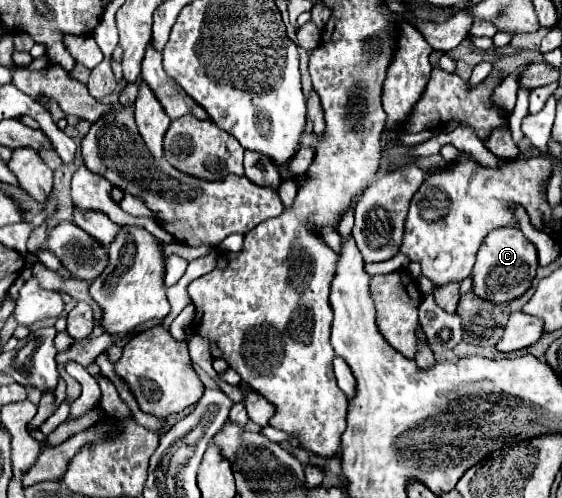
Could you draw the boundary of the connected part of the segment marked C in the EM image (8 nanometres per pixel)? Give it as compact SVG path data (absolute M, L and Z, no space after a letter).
M502 227L496 231L490 231L484 243L480 245L476 265L472 271L472 293L480 299L486 299L490 303L508 303L516 297L524 295L528 287L532 285L532 279L536 277L538 269L538 255L536 247L520 233L520 229Z

